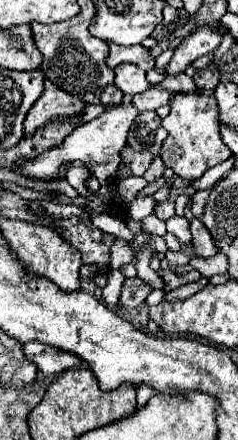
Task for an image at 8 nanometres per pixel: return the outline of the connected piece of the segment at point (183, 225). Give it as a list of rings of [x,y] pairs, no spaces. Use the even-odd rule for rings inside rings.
[[[171,216],[169,220],[165,220],[167,224],[167,232],[175,234],[179,238],[181,244],[189,244],[191,242],[191,232],[189,232],[189,220],[185,216]]]

